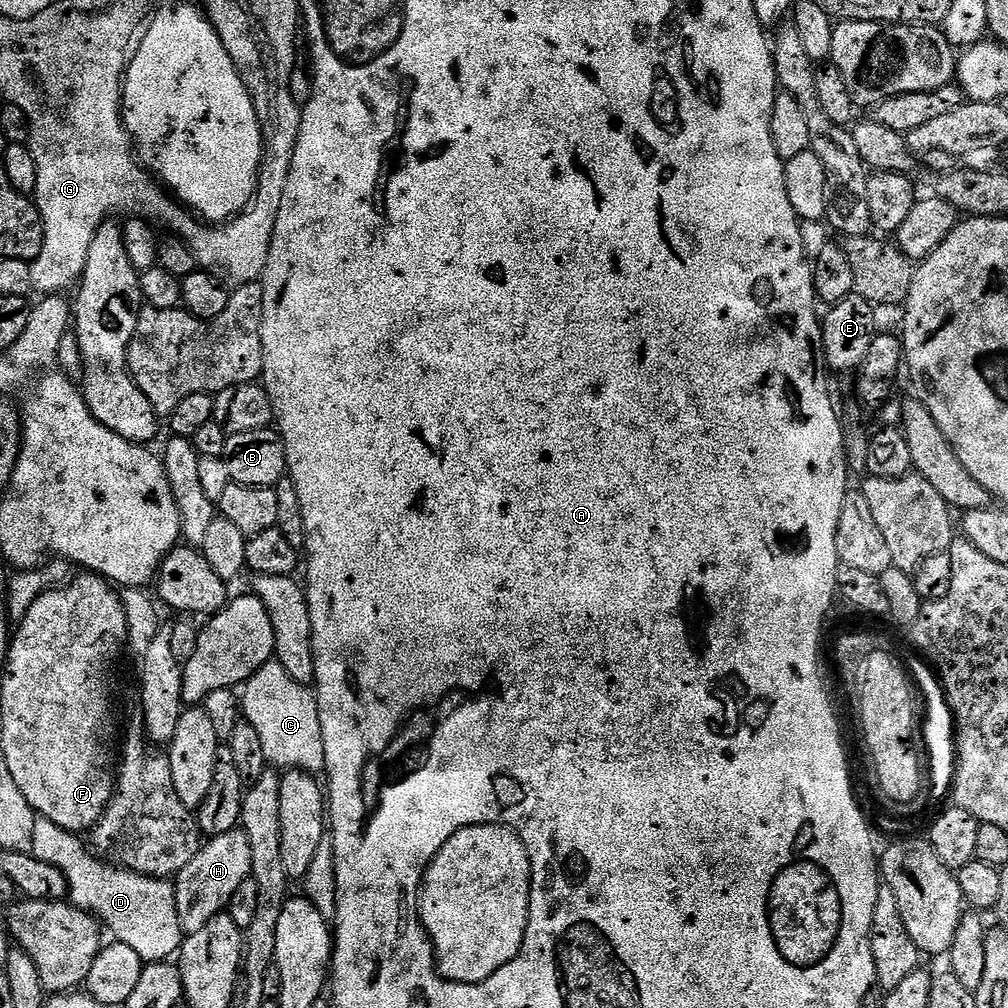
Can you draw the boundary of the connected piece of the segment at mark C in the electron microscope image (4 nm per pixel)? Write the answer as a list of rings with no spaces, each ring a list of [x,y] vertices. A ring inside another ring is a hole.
[[[269,662],[263,664],[252,677],[244,681],[240,707],[243,719],[248,720],[250,726],[254,726],[254,730],[258,730],[262,737],[262,750],[266,750],[269,765],[280,770],[299,770],[313,774],[324,772],[326,746],[322,742],[322,722],[318,718],[315,691],[309,685],[294,682],[294,678],[290,678],[290,674],[286,674],[286,670],[282,670],[280,664]]]

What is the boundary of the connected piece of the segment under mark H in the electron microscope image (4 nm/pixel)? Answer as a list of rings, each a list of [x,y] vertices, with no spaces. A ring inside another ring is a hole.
[[[244,831],[227,832],[221,836],[211,837],[201,847],[199,854],[175,877],[176,905],[178,918],[185,934],[202,930],[210,918],[221,915],[227,909],[234,890],[242,886],[244,880],[252,874],[252,855],[250,842]]]

